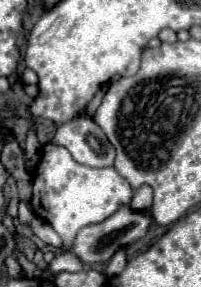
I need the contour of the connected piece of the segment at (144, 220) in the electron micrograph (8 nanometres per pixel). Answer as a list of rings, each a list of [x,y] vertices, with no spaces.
[[[123,206],[113,216],[109,216],[107,220],[103,220],[99,224],[93,224],[93,226],[81,228],[79,234],[75,236],[73,246],[67,252],[73,252],[83,264],[109,262],[109,258],[115,254],[115,250],[119,250],[121,246],[129,246],[135,240],[139,240],[147,232],[149,222],[151,222],[149,212],[133,212],[133,210],[129,210],[129,206]]]

